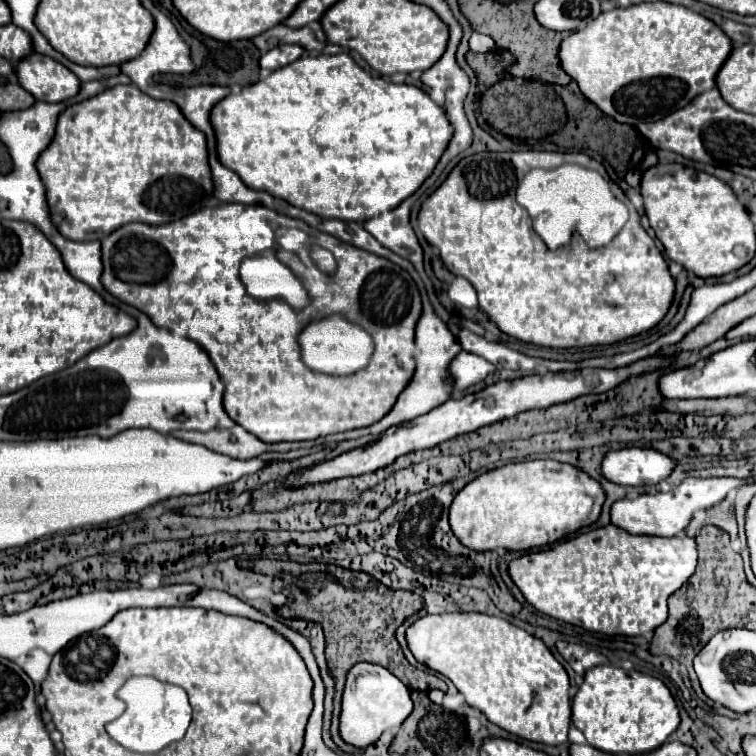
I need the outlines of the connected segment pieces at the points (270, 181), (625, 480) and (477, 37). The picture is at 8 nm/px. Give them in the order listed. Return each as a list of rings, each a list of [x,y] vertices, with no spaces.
[[[341,52],[335,56],[309,56],[303,54],[297,62],[283,66],[275,72],[271,72],[265,80],[255,82],[251,86],[245,86],[239,94],[229,94],[217,106],[211,110],[211,126],[217,136],[217,156],[223,166],[233,170],[247,186],[253,190],[269,192],[281,200],[287,200],[293,206],[299,206],[303,210],[309,210],[321,218],[337,218],[337,220],[349,220],[349,222],[365,222],[385,210],[391,210],[399,206],[407,196],[411,196],[423,180],[433,172],[435,164],[439,162],[441,154],[445,152],[445,146],[451,138],[451,124],[443,112],[441,106],[437,106],[421,88],[409,86],[409,84],[393,84],[385,78],[375,78],[363,68],[359,68],[349,54]]]
[[[623,448],[607,452],[601,462],[601,474],[619,486],[655,486],[669,478],[673,460],[649,448]]]
[[[473,32],[471,38],[469,38],[469,48],[473,52],[489,52],[489,50],[495,50],[495,42],[489,36],[485,36],[485,34]]]

